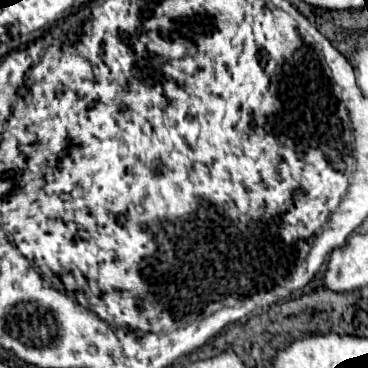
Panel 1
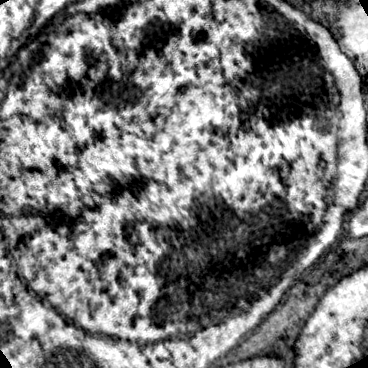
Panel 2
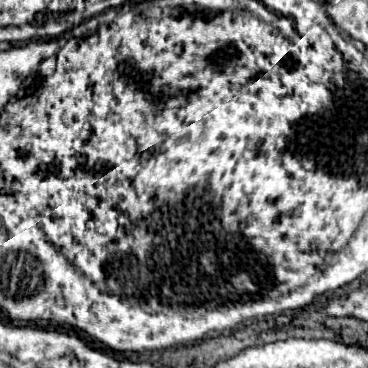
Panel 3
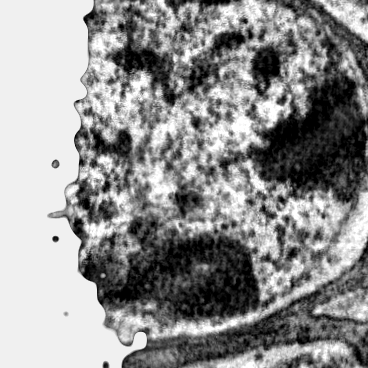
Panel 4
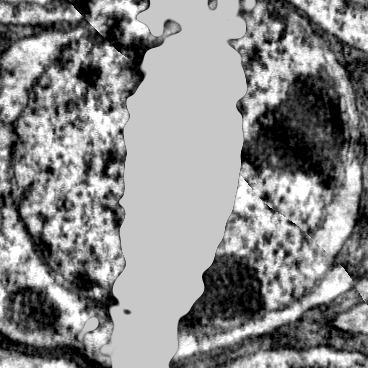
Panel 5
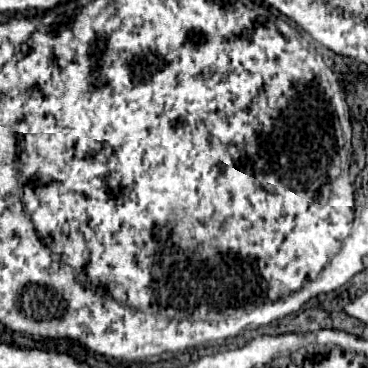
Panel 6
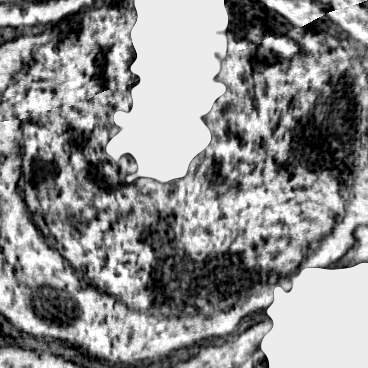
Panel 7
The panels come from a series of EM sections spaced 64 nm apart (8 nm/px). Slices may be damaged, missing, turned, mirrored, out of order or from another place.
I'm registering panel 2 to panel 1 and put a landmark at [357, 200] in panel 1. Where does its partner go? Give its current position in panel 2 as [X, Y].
[353, 162]

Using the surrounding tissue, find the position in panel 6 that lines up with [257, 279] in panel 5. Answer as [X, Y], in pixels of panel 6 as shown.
[261, 269]

